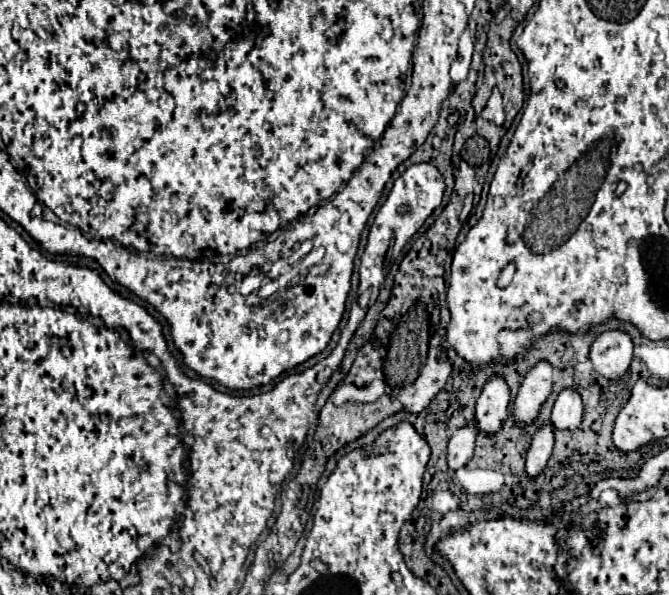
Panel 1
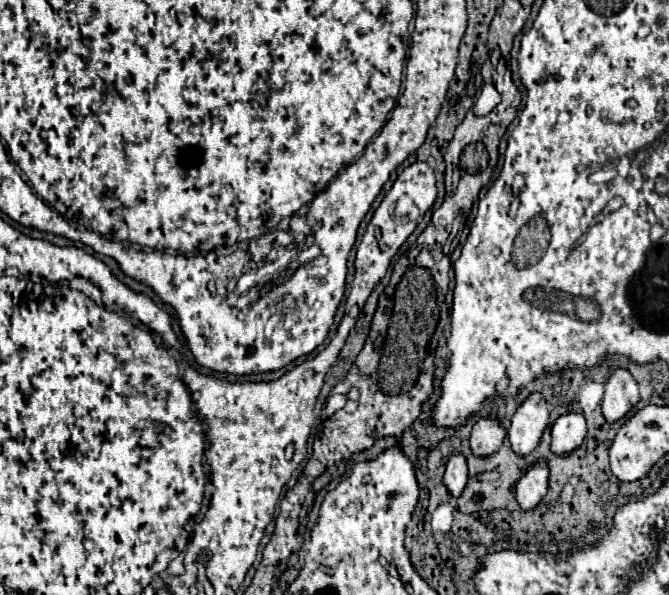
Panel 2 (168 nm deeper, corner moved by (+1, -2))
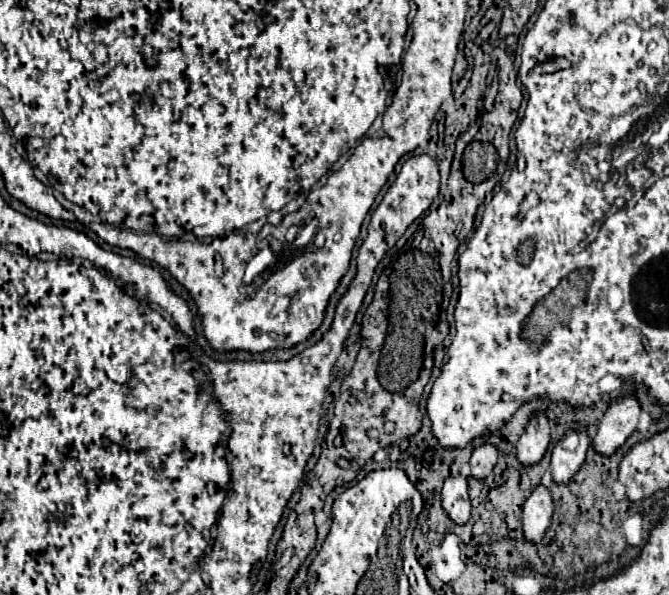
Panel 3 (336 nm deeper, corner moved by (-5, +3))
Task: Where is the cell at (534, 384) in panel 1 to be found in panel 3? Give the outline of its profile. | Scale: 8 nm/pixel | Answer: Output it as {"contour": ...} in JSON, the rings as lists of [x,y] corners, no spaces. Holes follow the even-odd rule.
{"contour":[[[537,413],[531,417],[525,433],[519,437],[515,447],[517,447],[515,451],[517,459],[525,467],[537,465],[543,459],[549,447],[549,421],[545,413]]]}

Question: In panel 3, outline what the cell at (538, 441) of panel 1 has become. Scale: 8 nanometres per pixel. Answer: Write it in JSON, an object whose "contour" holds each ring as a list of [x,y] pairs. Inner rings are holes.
{"contour":[[[539,485],[523,505],[523,535],[529,543],[539,543],[551,525],[553,501],[545,485]]]}

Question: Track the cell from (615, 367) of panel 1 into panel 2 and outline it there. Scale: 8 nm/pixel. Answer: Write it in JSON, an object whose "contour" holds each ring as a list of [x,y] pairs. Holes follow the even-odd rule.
{"contour":[[[613,368],[605,380],[603,394],[603,416],[607,422],[623,418],[639,402],[637,382],[625,368]]]}

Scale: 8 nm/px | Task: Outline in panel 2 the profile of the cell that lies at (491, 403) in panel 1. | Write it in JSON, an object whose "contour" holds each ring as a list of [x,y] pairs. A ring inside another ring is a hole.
{"contour":[[[481,418],[471,432],[471,450],[475,456],[489,456],[499,450],[507,430],[499,418]]]}

